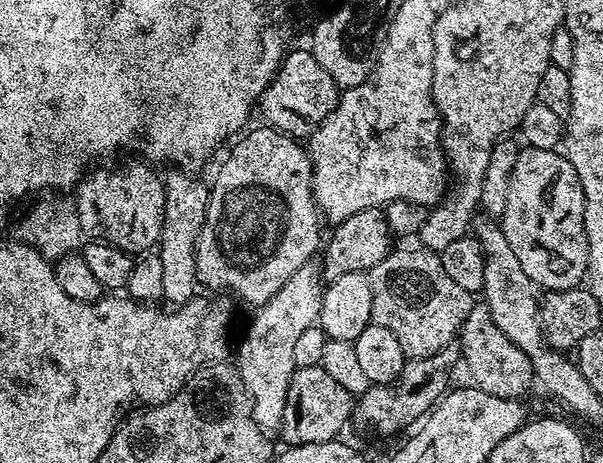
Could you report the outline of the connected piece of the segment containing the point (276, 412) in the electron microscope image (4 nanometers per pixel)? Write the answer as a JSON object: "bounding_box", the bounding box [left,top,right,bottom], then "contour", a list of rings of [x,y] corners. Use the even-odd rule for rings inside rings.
{"bounding_box":[234,261,326,432],"contour":[[[319,261],[302,264],[264,306],[255,311],[252,323],[240,342],[234,365],[240,372],[249,396],[252,398],[254,420],[265,432],[276,432],[280,428],[280,417],[286,404],[286,392],[290,388],[292,373],[298,367],[294,364],[294,343],[306,332],[306,328],[317,325],[320,320],[322,296],[326,279]]]}

